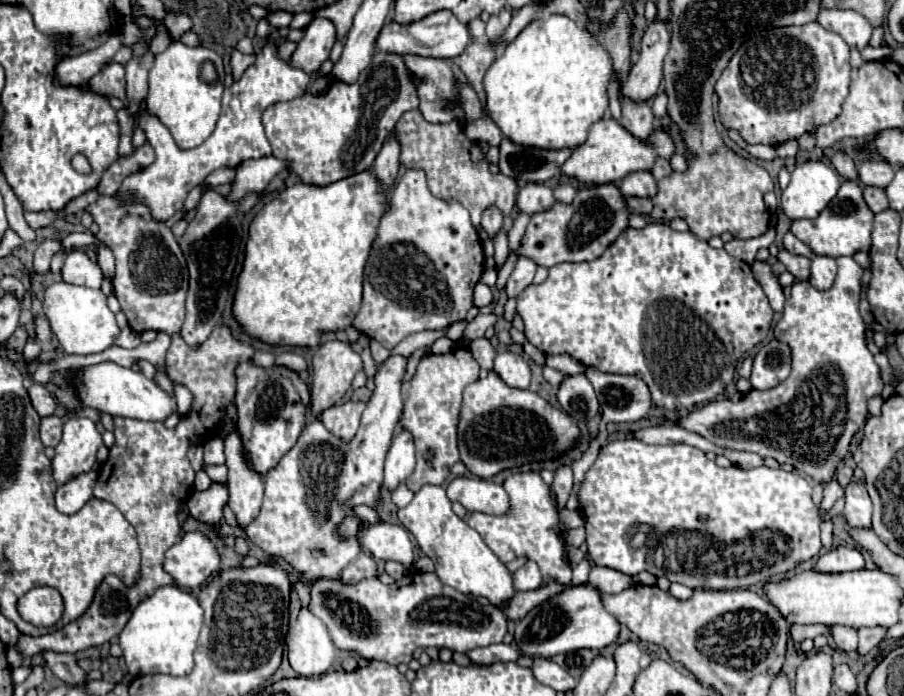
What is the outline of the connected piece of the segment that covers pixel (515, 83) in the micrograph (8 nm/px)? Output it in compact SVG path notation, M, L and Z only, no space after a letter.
M551 14L549 18L533 20L513 42L505 46L503 54L487 70L483 84L487 92L487 112L507 138L523 146L561 150L581 146L587 140L591 124L603 118L609 106L607 88L611 80L611 56L599 38L589 28L579 26L571 18Z

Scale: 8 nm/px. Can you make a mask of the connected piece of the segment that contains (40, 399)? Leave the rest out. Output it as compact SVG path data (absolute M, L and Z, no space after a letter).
M33 384L29 388L29 398L31 398L31 404L39 416L51 416L55 412L57 402L43 384Z

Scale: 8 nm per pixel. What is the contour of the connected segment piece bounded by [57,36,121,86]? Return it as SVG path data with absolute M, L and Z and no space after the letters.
M111 36L105 44L93 50L87 50L79 56L63 58L61 64L57 66L57 80L61 84L73 84L73 86L87 84L87 80L91 80L95 74L107 68L107 64L113 60L119 48L121 40L117 36Z

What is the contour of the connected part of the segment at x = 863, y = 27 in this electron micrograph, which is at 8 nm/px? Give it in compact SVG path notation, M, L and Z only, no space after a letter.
M821 8L817 22L831 32L837 32L839 36L843 36L843 40L857 50L863 50L869 44L871 38L871 30L873 26L869 24L869 20L855 12L855 10L829 10L829 8Z

